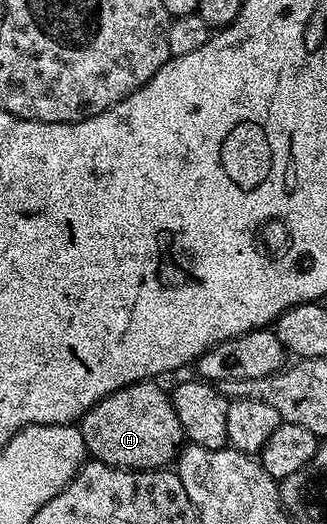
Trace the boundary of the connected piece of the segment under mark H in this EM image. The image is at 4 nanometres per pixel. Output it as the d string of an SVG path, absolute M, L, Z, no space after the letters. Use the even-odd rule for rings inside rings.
M151 379L117 389L84 414L80 428L84 435L86 452L93 460L102 461L117 469L165 469L177 458L184 444L180 419L176 419L171 394L167 390L165 393L158 384L157 380Z

